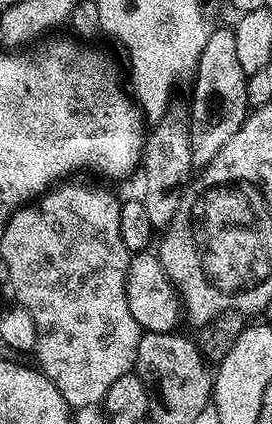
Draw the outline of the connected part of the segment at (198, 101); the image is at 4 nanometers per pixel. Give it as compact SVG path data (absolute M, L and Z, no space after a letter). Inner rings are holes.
M211 28L207 32L204 51L194 75L194 94L188 97L192 159L196 163L205 163L218 154L220 147L224 147L224 143L228 143L228 139L232 139L236 131L240 131L251 108L246 90L248 74L244 67L240 67L236 56L236 35L233 28Z

